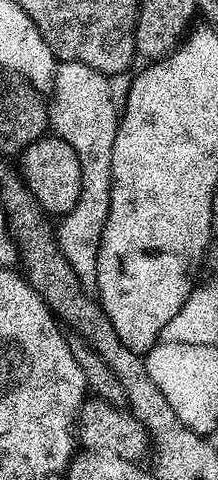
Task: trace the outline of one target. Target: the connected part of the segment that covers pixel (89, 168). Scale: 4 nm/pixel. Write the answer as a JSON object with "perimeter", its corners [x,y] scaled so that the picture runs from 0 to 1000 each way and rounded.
{"perimeter":[[[275,129],[229,190],[234,269],[252,285],[303,292],[303,300],[339,308],[339,325],[358,325],[376,350],[376,400],[358,400],[358,425],[271,456],[252,473],[257,504],[284,517],[284,533],[321,542],[321,558],[339,558],[376,600],[408,608],[440,602],[459,502],[486,475],[486,450],[505,450],[523,283],[550,256],[550,238],[509,206],[500,165],[500,156],[394,133]]]}

